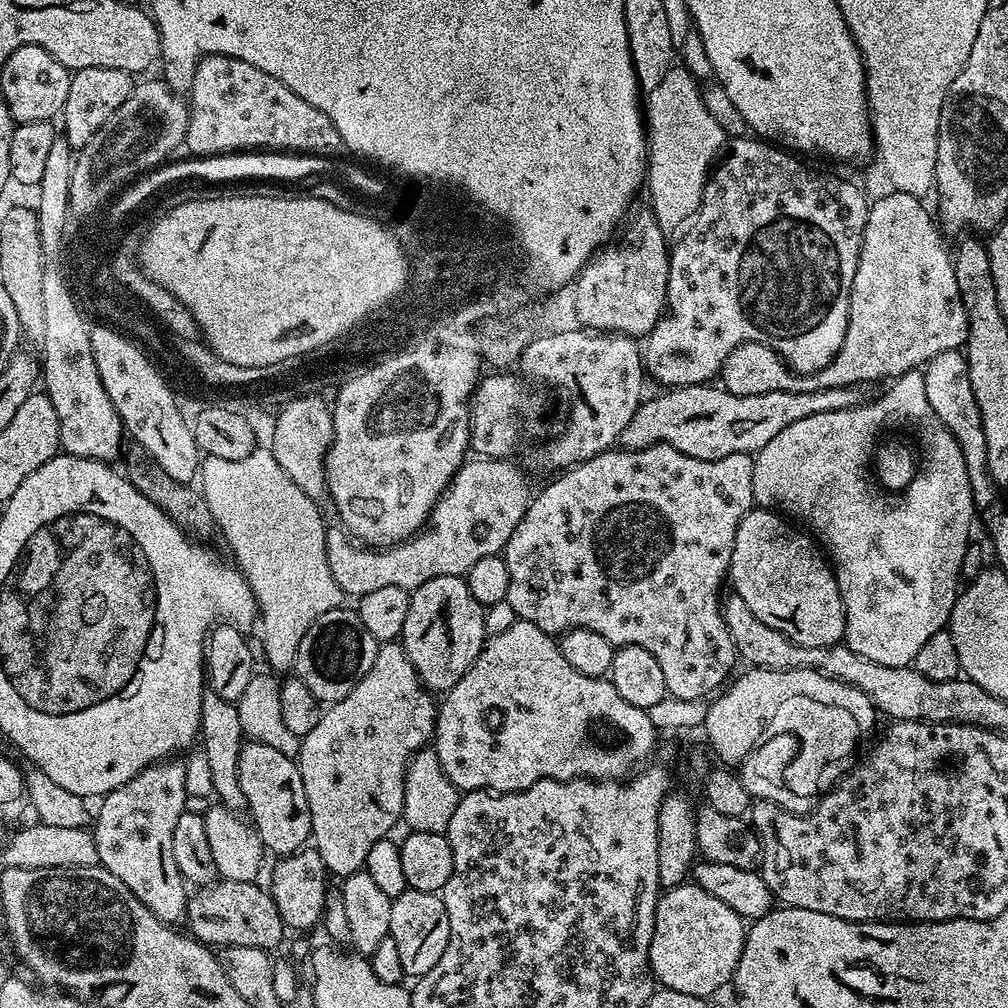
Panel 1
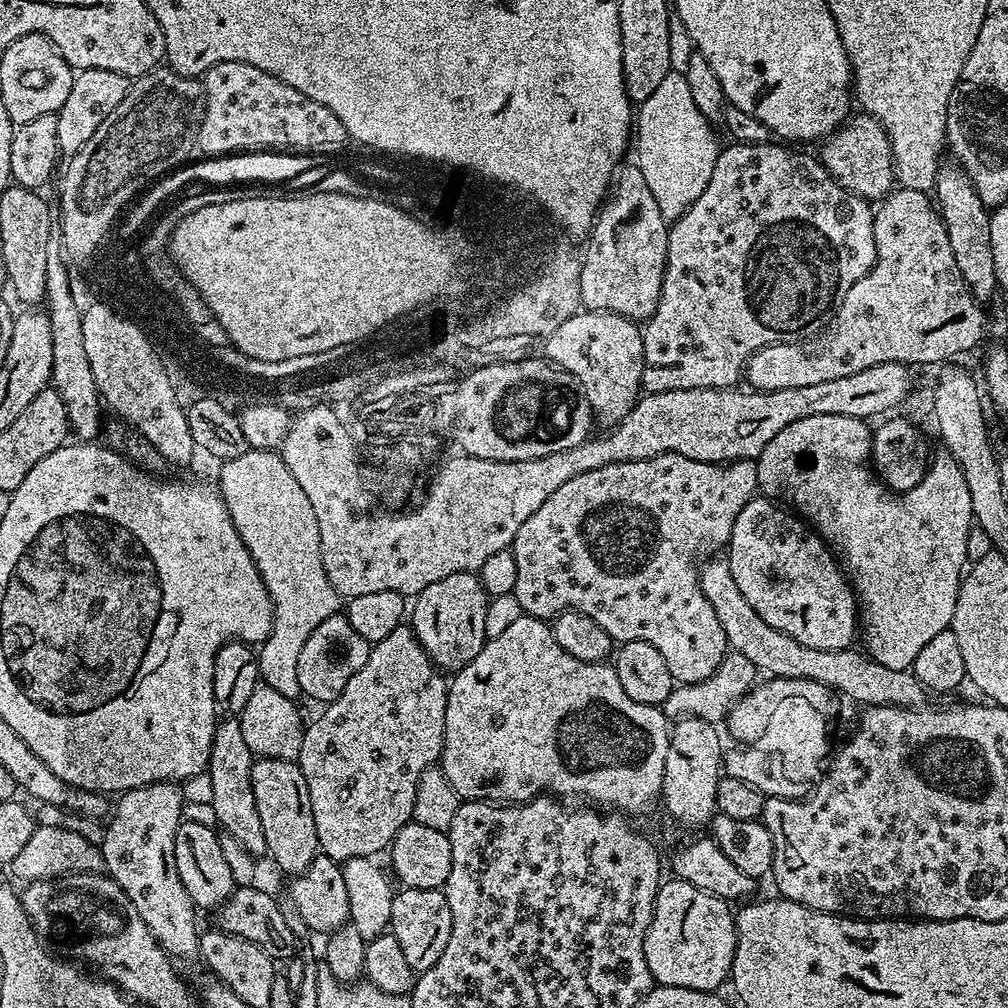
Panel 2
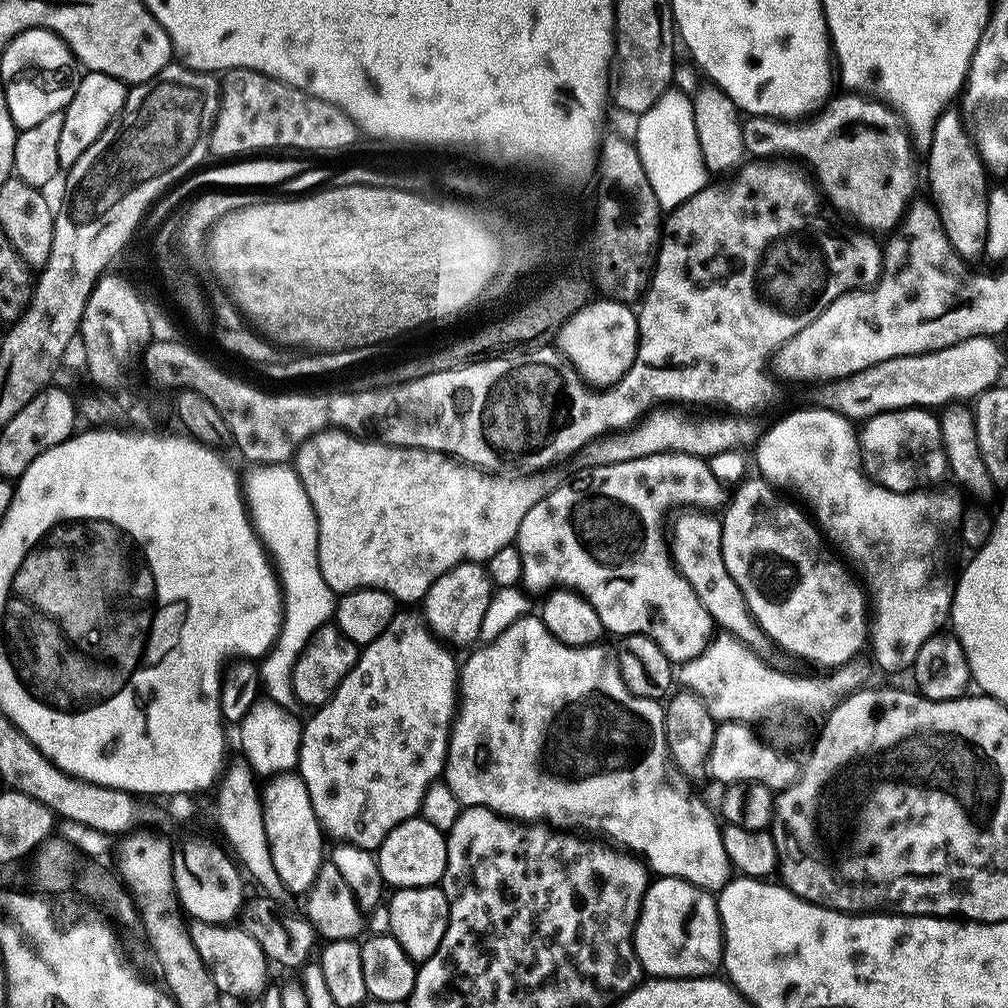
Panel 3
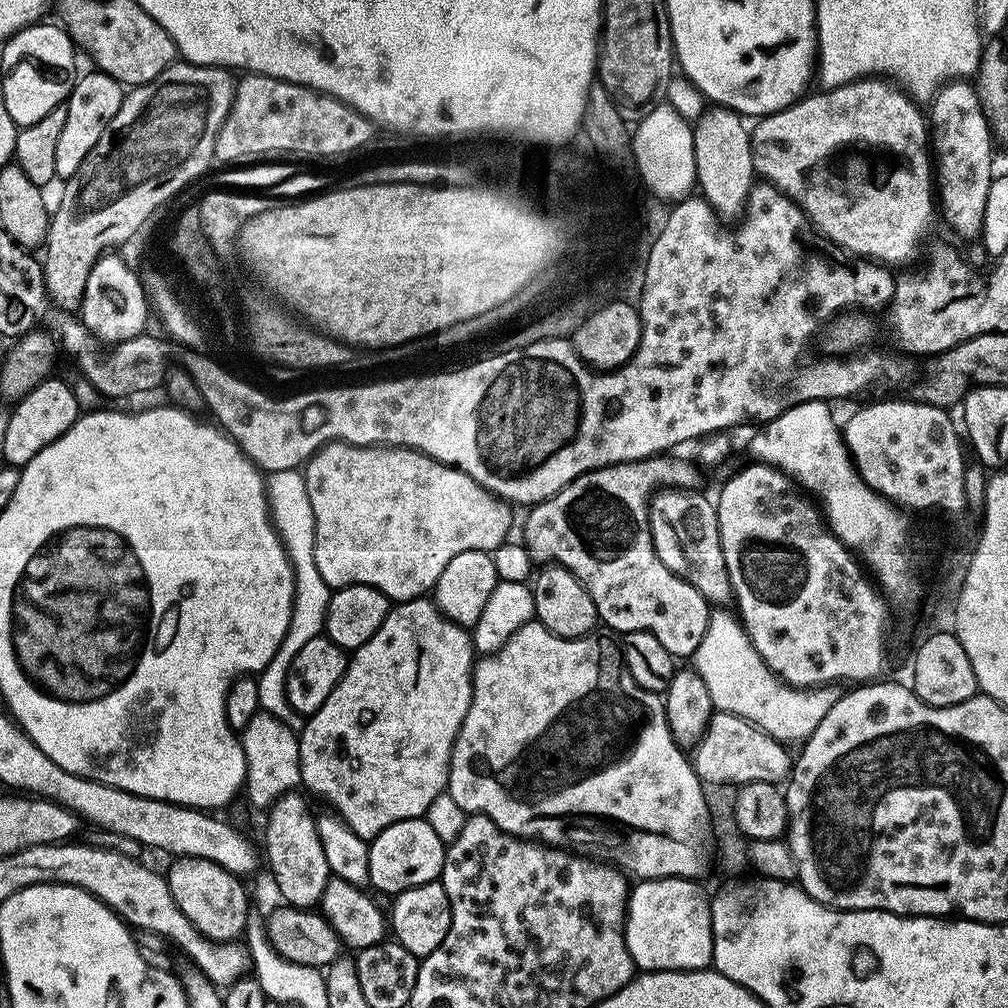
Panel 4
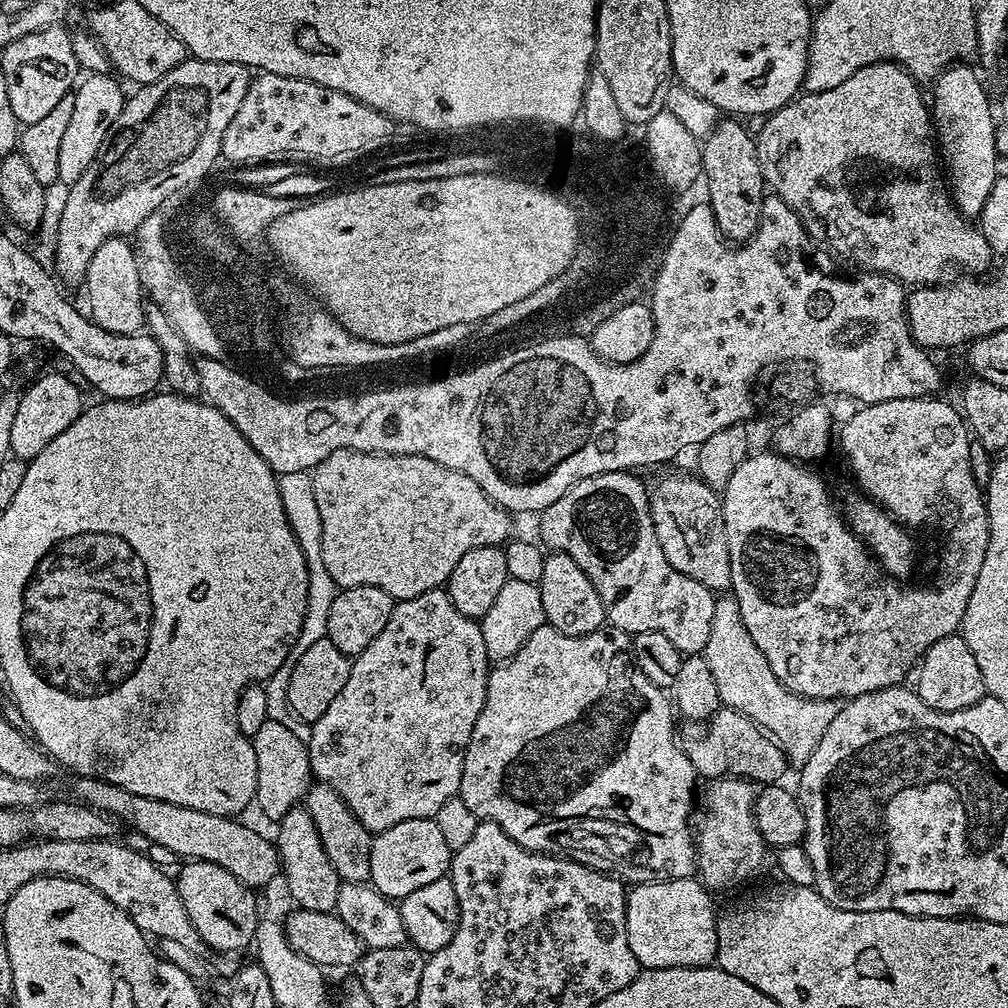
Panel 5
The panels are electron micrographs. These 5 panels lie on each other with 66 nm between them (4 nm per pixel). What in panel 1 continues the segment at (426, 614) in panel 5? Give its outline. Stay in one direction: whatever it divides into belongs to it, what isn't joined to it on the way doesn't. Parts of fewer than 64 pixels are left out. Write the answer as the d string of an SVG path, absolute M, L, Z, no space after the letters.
M384 642L377 647L376 657L374 658L374 666L370 666L370 670L362 679L356 681L347 689L348 692L328 713L321 715L317 724L309 733L305 734L300 741L300 750L298 753L298 763L300 773L302 774L302 782L306 786L306 798L310 806L310 818L312 819L312 834L310 837L311 843L314 845L314 850L322 858L325 869L329 873L332 872L337 878L345 878L354 875L355 872L361 871L367 862L367 854L370 848L385 839L388 831L395 826L396 823L401 823L402 809L404 807L404 778L410 763L410 757L421 751L425 747L424 744L433 739L436 731L436 713L437 705L432 705L433 697L429 695L423 684L420 683L420 675L414 670L414 666L406 658L404 647L399 642Z

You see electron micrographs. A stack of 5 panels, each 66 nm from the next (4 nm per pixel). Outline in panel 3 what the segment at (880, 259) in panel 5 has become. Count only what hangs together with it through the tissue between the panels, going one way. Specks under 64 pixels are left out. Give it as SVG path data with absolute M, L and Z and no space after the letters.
M863 94L844 95L848 96L837 95L831 99L823 112L809 122L785 122L770 116L748 116L746 126L742 127L744 151L752 158L795 158L803 162L814 176L816 171L815 179L823 195L827 199L829 196L840 211L854 216L863 229L873 233L884 232L892 227L895 229L913 199L912 191L916 188L916 168L912 165L914 150L910 145L909 133L900 117L887 104Z

